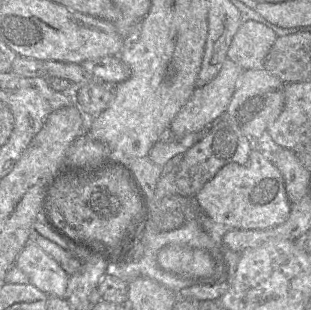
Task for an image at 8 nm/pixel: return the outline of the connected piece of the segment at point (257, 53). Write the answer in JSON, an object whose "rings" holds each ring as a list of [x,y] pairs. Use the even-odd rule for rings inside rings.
{"rings":[[[243,21],[228,51],[228,58],[243,70],[262,69],[278,34],[268,21]]]}

